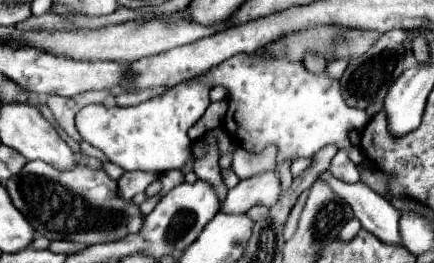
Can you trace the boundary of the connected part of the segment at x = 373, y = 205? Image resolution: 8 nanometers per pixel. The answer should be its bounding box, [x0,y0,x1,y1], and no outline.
[320,171,402,245]

